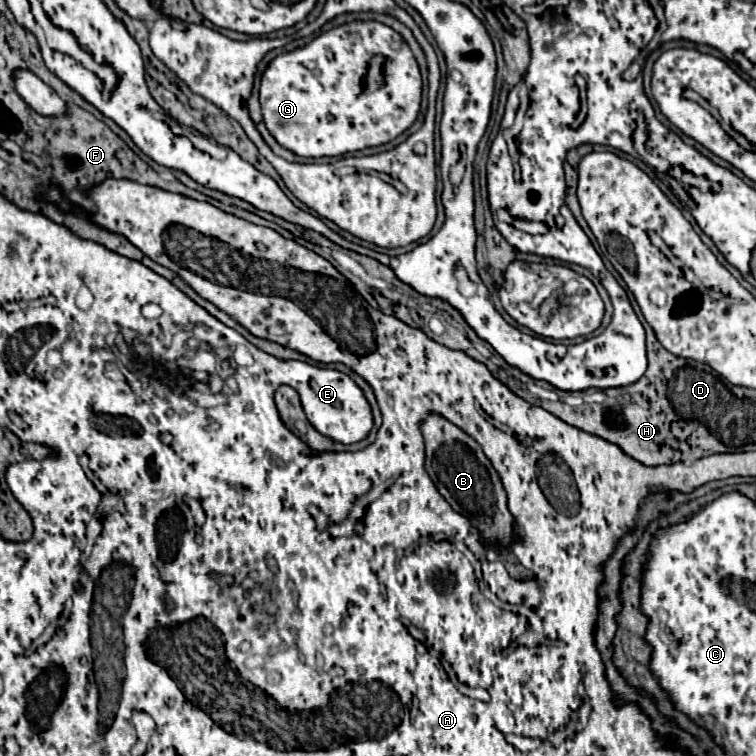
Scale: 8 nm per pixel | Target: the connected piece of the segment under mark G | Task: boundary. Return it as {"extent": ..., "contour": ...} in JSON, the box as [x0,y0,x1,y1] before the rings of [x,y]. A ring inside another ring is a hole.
{"extent":[260,22,422,158],"contour":[[[352,22],[322,32],[308,46],[274,58],[262,76],[260,104],[268,130],[282,146],[296,152],[298,156],[320,158],[342,156],[346,152],[356,152],[394,140],[416,120],[420,108],[420,94],[422,78],[404,38],[390,26],[384,26],[380,22]],[[376,54],[386,56],[386,86],[376,92],[364,92],[368,62]]]}

